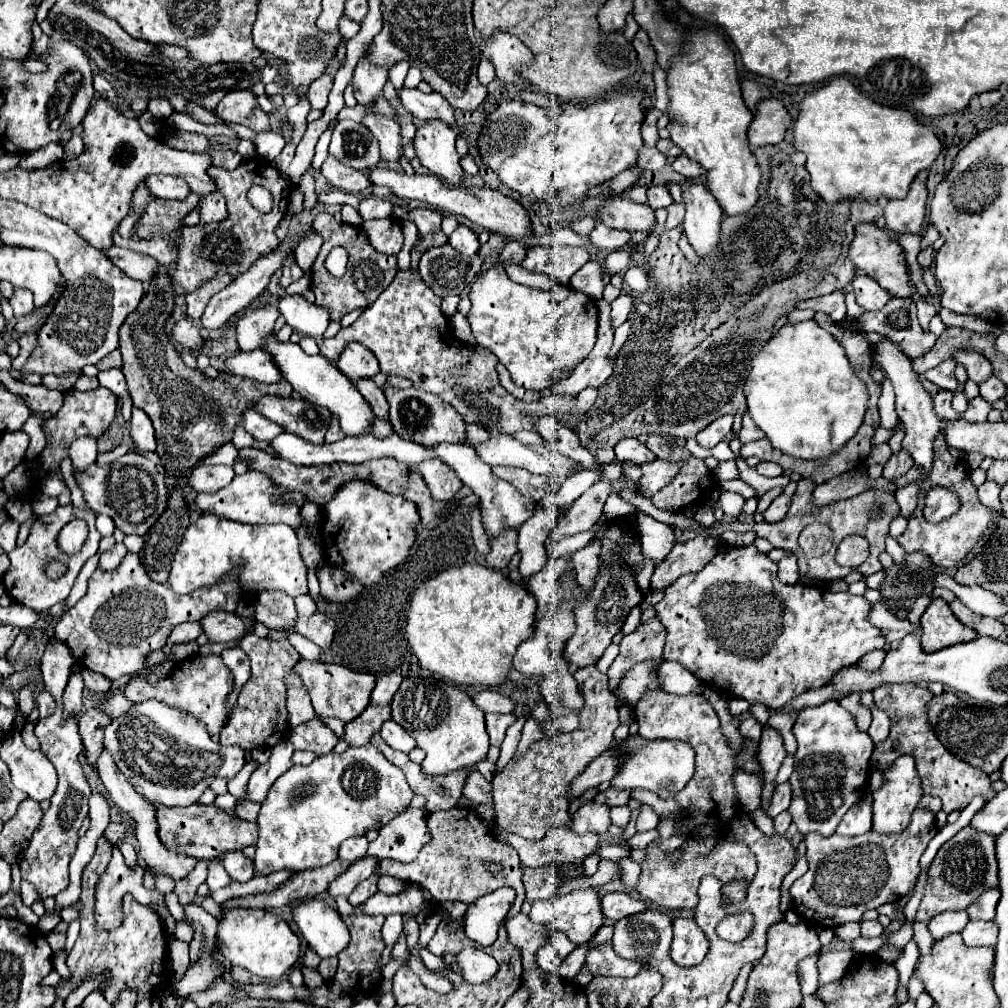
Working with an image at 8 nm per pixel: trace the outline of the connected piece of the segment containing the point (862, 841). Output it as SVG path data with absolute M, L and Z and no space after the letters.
M914 809L910 825L900 835L868 831L858 837L842 837L836 833L822 837L808 833L804 837L808 847L808 871L790 887L794 911L804 923L814 923L814 927L820 929L832 929L850 921L860 921L868 909L898 901L908 893L918 877L918 859L938 831L934 821L934 813L926 809Z

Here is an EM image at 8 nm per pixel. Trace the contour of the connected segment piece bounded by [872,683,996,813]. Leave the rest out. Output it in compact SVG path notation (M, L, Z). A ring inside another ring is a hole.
M902 683L902 685L884 685L872 693L874 693L876 707L882 709L892 721L890 737L874 749L874 759L878 761L878 769L894 763L898 759L898 751L908 751L916 759L918 773L922 779L922 791L928 795L940 797L942 811L946 813L962 811L976 795L984 797L986 803L996 795L988 773L950 755L944 749L944 745L936 739L936 735L932 733L928 719L926 719L926 703L932 699L932 693L928 689L920 689L918 685L912 685L912 683L906 683L906 685Z

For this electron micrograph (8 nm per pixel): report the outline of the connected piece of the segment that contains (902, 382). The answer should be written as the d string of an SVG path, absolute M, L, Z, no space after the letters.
M884 339L884 343L874 343L872 345L872 359L886 371L888 379L894 385L894 391L896 391L896 413L898 413L900 421L904 423L904 429L906 429L906 435L902 439L902 449L906 449L912 455L916 465L920 465L924 471L930 471L932 455L934 455L932 441L940 433L940 419L934 413L930 395L924 391L922 383L918 381L918 377L916 377L916 373L912 369L910 357L894 341Z

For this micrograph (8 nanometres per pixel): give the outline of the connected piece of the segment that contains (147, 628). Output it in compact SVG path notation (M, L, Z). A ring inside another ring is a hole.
M128 553L114 571L102 571L98 567L92 573L92 577L88 581L88 593L70 611L66 611L62 615L62 619L54 627L54 633L58 639L62 639L70 645L74 659L82 667L102 673L104 677L114 681L122 675L132 675L132 673L142 671L146 667L146 657L154 651L160 651L166 645L166 639L176 625L186 623L186 621L200 621L210 611L230 611L232 613L236 609L240 595L242 595L242 587L240 587L236 569L228 571L220 581L216 581L210 587L200 587L198 591L192 591L188 595L176 595L176 593L172 593L172 589L166 583L152 581L148 577L146 569L142 567L138 555Z

